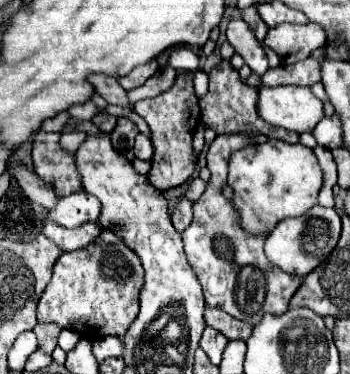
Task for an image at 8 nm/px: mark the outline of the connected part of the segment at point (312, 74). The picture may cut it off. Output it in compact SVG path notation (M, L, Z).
M304 60L296 64L280 64L278 68L268 70L260 78L260 88L276 88L284 84L298 84L298 86L312 86L320 82L320 62L322 60Z

